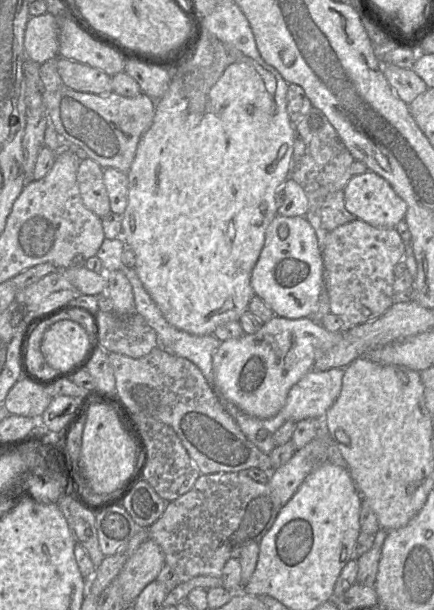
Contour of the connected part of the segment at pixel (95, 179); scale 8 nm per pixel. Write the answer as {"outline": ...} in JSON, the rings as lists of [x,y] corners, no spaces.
{"outline":[[[86,158],[80,161],[77,172],[82,202],[87,209],[100,218],[111,212],[103,170],[94,160]]]}

